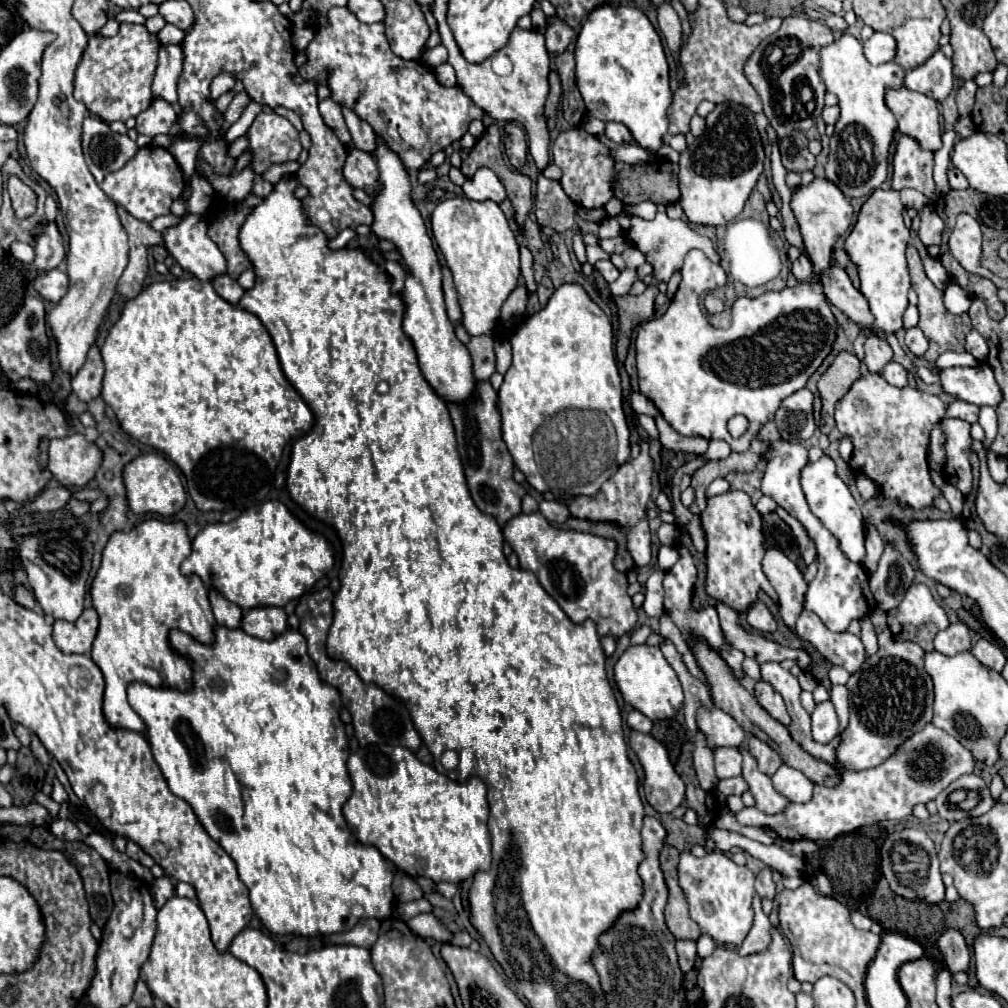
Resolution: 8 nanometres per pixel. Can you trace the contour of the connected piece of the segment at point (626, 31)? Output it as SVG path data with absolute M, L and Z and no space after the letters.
M599 6L585 20L577 44L577 88L585 100L587 112L603 122L623 122L641 148L655 154L663 144L667 132L667 108L671 104L671 86L669 86L669 64L661 46L661 38L655 32L649 18L635 6Z

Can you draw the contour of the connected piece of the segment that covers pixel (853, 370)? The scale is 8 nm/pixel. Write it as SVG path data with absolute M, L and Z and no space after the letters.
M841 352L835 362L827 368L827 372L819 380L819 392L823 398L823 412L821 412L821 432L829 434L833 430L833 412L835 404L847 394L847 388L855 380L861 378L861 362L855 354Z

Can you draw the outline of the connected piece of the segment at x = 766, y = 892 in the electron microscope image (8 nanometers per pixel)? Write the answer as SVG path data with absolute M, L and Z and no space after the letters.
M763 868L759 874L757 874L757 880L755 880L755 890L757 894L763 898L775 898L775 882L773 882L773 870L771 868Z

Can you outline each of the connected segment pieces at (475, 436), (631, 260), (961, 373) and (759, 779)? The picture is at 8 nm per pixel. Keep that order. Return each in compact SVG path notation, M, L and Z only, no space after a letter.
M479 382L477 388L479 400L467 404L449 404L449 412L455 426L457 450L463 462L471 498L481 512L493 516L503 528L511 518L521 514L521 500L527 492L513 480L513 458L501 438L501 416L495 406L497 392L489 382Z
M627 248L623 254L623 260L625 260L625 264L627 264L627 268L639 268L643 262L645 262L645 256L637 250L637 248Z
M985 362L981 366L945 368L939 372L941 386L957 400L965 400L975 406L997 408L1003 400L1003 392L995 380L993 368Z
M741 746L741 752L743 752L743 778L747 780L749 790L757 802L755 806L763 814L775 814L787 808L789 800L773 788L773 782L767 774L757 770L757 760L745 750L745 746Z

